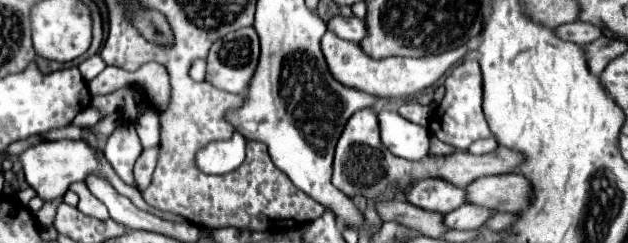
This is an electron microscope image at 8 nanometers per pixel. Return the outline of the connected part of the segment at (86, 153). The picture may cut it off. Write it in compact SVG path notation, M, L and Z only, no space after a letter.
M61 139L61 141L47 141L47 143L41 143L41 145L35 145L35 147L29 147L25 153L19 155L21 163L23 163L23 171L25 171L25 177L29 181L29 185L37 191L37 195L45 201L53 201L55 197L61 197L65 195L65 191L69 189L71 183L75 181L85 181L89 175L97 175L97 177L105 177L121 195L129 197L139 209L145 209L157 217L163 217L167 221L183 221L181 217L177 215L171 215L171 213L165 213L165 211L159 211L159 209L153 209L151 205L147 205L141 197L141 193L135 189L135 187L129 187L125 185L117 173L113 171L111 163L105 159L103 151L95 151L91 149L83 139L79 141L69 141L69 139Z

